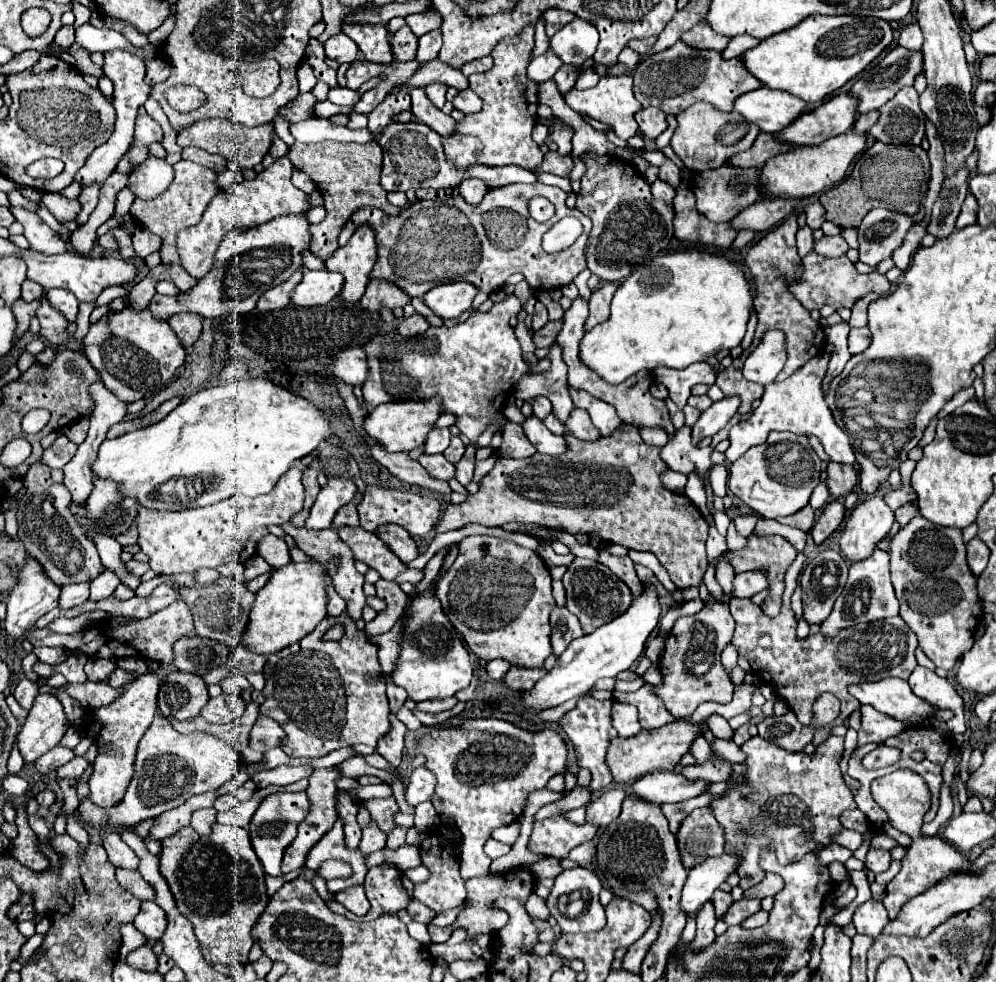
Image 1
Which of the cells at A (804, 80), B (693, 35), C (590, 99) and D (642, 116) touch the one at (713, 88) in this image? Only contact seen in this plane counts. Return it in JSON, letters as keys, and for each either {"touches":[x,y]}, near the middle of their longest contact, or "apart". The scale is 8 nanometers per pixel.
{"A":{"touches":[751,72]},"B":{"touches":[699,48]},"C":{"touches":[633,91]},"D":{"touches":[656,107]}}

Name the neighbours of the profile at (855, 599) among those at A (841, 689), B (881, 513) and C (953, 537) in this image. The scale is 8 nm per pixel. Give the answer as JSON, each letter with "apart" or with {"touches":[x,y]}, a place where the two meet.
{"A":{"touches":[855,625]},"B":{"touches":[864,558]},"C":{"touches":[892,584]}}

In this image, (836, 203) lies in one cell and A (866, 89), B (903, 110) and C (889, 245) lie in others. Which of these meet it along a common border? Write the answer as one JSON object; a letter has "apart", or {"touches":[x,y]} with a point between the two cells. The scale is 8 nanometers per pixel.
{"A":"apart","B":{"touches":[892,144]},"C":{"touches":[884,208]}}

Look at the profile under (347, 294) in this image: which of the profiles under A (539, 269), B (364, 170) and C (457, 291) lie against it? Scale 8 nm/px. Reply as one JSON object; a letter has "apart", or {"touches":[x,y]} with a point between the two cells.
{"A":{"touches":[375,240]},"B":{"touches":[332,252]},"C":"apart"}

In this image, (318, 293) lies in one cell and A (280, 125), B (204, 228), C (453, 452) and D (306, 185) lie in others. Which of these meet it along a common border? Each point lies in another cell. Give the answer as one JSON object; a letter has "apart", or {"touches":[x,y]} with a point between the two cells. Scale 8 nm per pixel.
{"A":"apart","B":"apart","C":"apart","D":"apart"}

